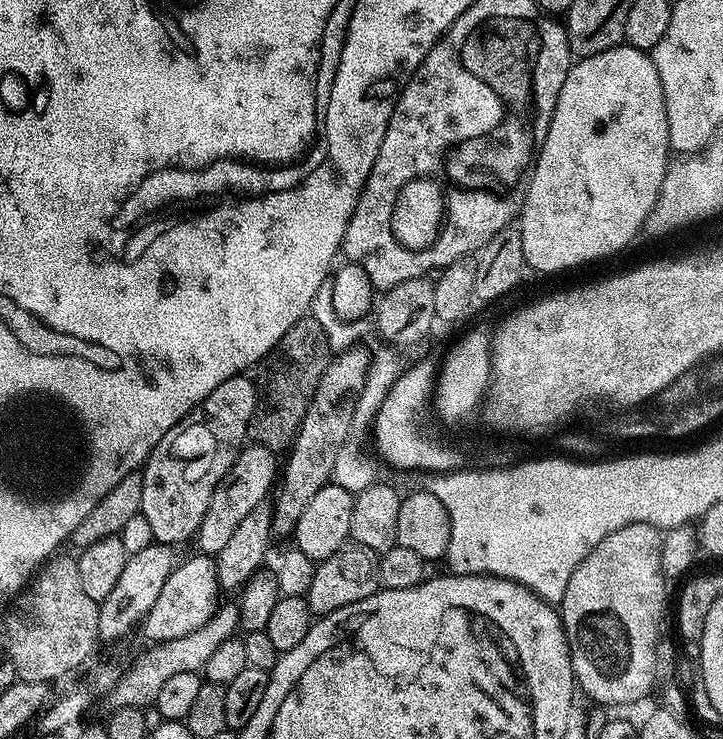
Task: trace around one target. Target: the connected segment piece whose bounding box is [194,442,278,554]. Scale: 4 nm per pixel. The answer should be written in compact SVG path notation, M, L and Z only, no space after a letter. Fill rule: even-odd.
M249 443L241 448L234 466L230 466L228 473L218 482L214 494L210 498L210 506L202 518L202 526L194 537L199 551L204 554L215 554L230 542L234 532L238 530L246 514L257 511L264 499L269 499L274 485L278 480L278 464L276 468L277 453L263 448L261 444ZM269 491L269 492L268 492ZM268 496L268 497L267 497Z

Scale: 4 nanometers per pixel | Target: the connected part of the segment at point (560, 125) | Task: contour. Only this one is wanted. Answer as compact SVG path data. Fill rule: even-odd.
M617 46L602 54L594 54L577 59L572 69L566 74L566 82L562 82L562 90L558 94L558 102L554 106L554 114L550 118L550 126L546 138L536 153L536 162L532 166L532 175L528 177L528 193L524 195L524 207L520 209L518 227L522 234L522 250L526 264L543 272L564 272L574 270L578 262L588 257L611 254L614 250L622 250L631 245L641 235L647 225L648 216L656 204L658 194L662 190L664 175L670 167L670 149L668 146L668 123L666 122L666 102L662 94L662 82L658 78L658 70L654 66L651 55L627 46Z

